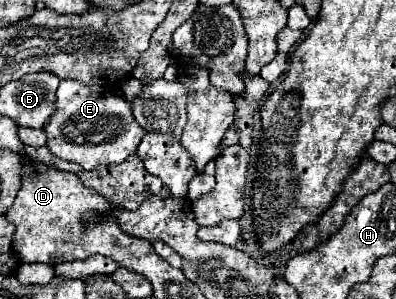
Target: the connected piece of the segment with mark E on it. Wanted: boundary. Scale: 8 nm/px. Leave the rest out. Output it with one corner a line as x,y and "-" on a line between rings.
63,80
57,90
55,112
45,126
49,150
63,160
81,164
91,170
99,164
121,164
127,156
135,154
145,130
135,122
131,104
125,102
119,90
103,86
87,86
73,80

